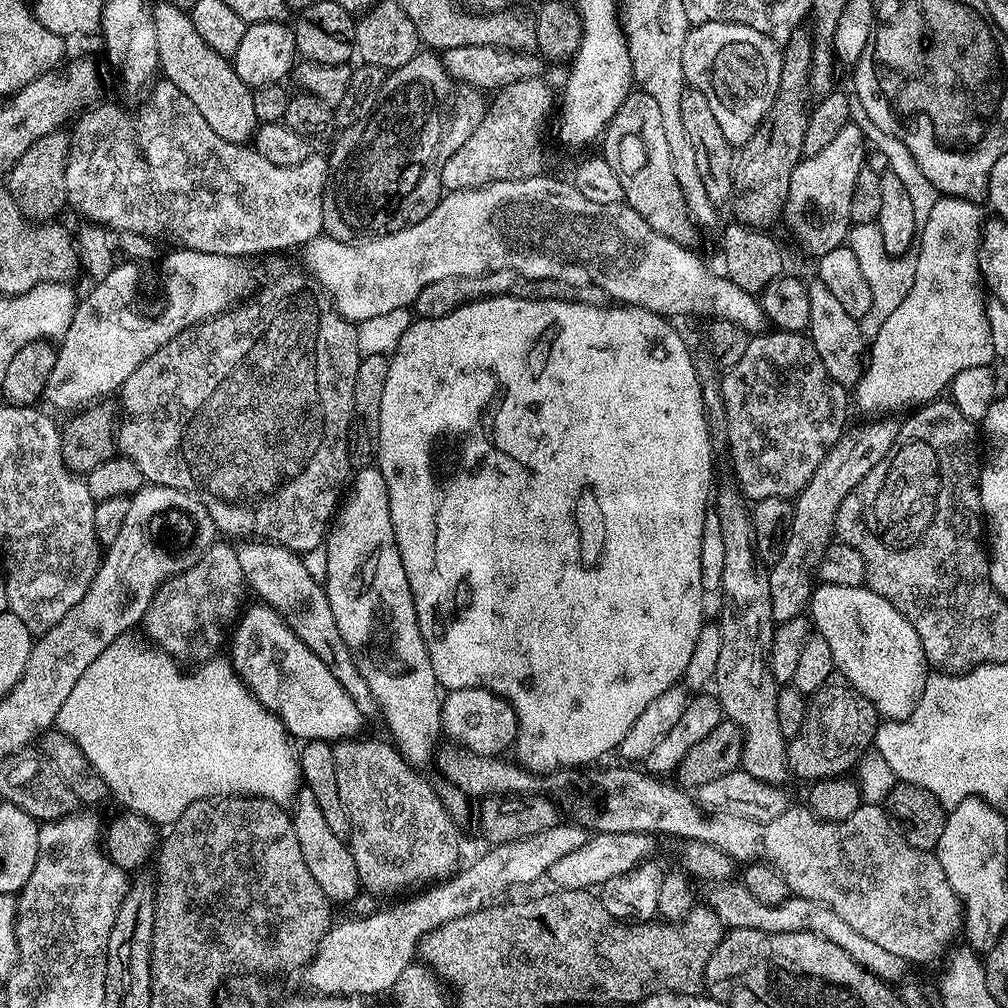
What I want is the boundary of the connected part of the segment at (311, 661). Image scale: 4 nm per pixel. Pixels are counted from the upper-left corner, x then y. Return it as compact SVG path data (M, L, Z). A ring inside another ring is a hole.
M256 602L252 609L241 615L230 636L230 659L233 668L239 673L245 684L251 688L255 699L260 700L267 708L279 716L288 730L289 737L300 742L309 740L326 740L339 742L343 739L357 737L365 715L358 708L350 694L344 690L329 667L310 650L305 642L299 640L294 630L274 609L263 602Z

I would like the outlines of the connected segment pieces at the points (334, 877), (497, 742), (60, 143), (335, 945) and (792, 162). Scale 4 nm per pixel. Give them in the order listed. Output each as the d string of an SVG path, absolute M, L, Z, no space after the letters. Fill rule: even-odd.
M301 787L300 791L296 793L290 815L294 834L298 834L298 846L302 849L302 859L305 860L314 882L318 882L318 886L322 886L322 894L326 894L329 902L339 906L339 904L346 903L347 900L354 899L356 895L361 895L358 866L352 857L351 847L345 840L338 838L338 834L334 834L334 830L330 830L326 817L322 814L322 810L309 788Z
M453 688L440 701L440 726L443 735L453 740L465 752L478 756L495 756L516 743L518 720L510 702L485 688Z
M67 131L51 132L38 138L11 165L12 172L6 177L8 193L14 198L18 210L22 210L24 217L33 222L52 222L57 219L60 211L65 211L68 202L66 190L66 162L68 161L68 142L70 136Z
M579 823L555 824L550 826L550 830L489 847L489 852L478 857L469 868L461 867L451 878L425 887L424 896L417 900L396 904L385 912L376 912L361 920L337 923L328 929L320 944L319 991L345 998L387 993L394 982L398 982L398 974L402 974L402 970L406 970L406 966L417 959L421 936L454 918L462 918L491 905L499 892L504 892L515 884L534 883L543 872L545 875L551 869L554 862L558 862L558 858L570 854L570 850L578 850L578 846L586 843L588 837L589 833Z
M798 30L783 44L782 78L778 94L758 130L750 134L748 141L739 145L735 153L736 170L732 174L734 195L730 201L732 212L739 223L748 228L771 229L775 220L784 214L784 203L790 190L790 174L804 156L804 135L808 125L808 112L804 99L810 93L812 68L812 40L809 33Z

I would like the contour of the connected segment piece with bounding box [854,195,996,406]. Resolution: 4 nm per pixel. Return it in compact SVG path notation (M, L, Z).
M941 195L934 202L930 218L926 218L918 232L920 249L914 253L914 286L910 286L910 294L902 298L894 314L882 322L882 330L871 337L864 375L854 388L862 403L923 406L937 399L943 393L940 391L943 388L945 391L962 370L970 370L970 366L989 366L996 360L988 325L986 288L980 274L980 207L979 203L959 200L957 196Z

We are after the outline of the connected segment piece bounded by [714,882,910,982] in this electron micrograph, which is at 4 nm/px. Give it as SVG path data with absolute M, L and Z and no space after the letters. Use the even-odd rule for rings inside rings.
M742 882L725 883L722 891L724 893L714 901L714 907L716 913L720 915L720 920L729 929L762 930L766 934L794 934L795 932L818 934L822 938L826 938L826 942L834 942L834 946L846 950L846 954L850 954L850 958L854 958L854 962L858 962L858 966L862 966L880 980L900 982L909 975L909 973L907 974L908 968L910 968L909 960L898 958L898 954L893 954L891 950L877 946L871 938L858 934L858 930L851 928L839 914L834 914L834 910L830 910L830 906L826 906L822 902L789 895L788 900L778 902L778 906L766 906L755 900L750 895L750 890L746 890L746 886Z

